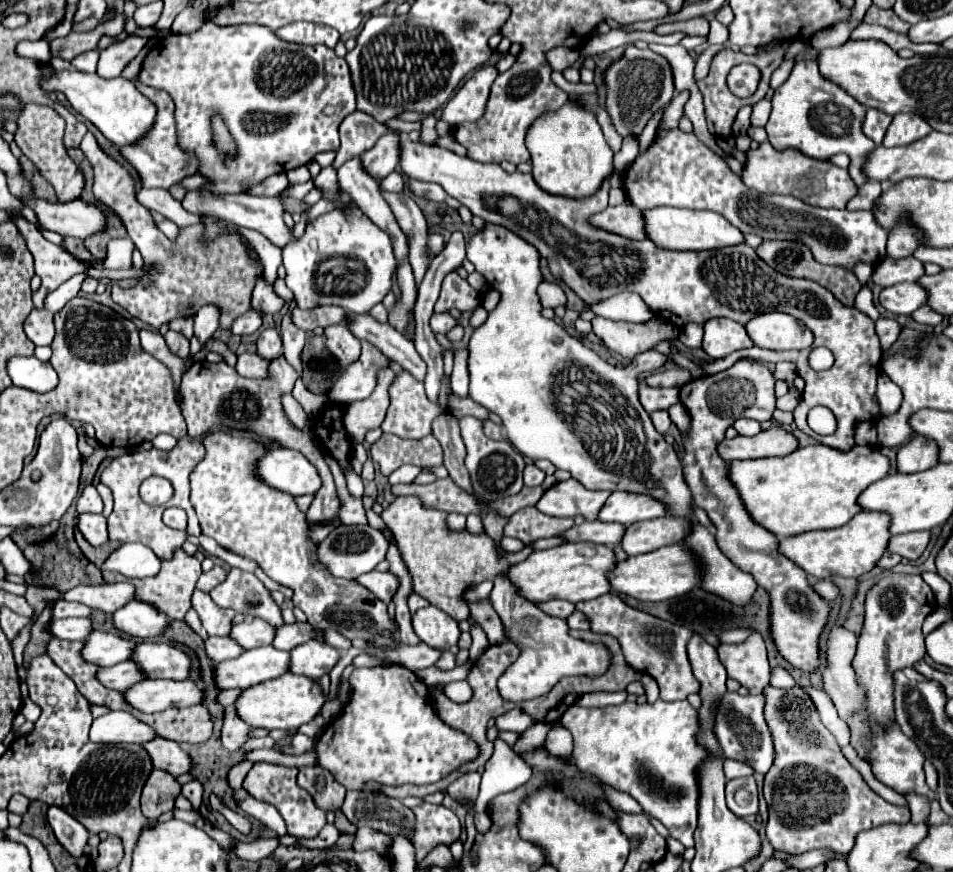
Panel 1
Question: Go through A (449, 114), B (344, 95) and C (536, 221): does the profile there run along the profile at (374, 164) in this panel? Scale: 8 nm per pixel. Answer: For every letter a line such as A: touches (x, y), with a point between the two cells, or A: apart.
A: apart
B: apart
C: touches (397, 151)

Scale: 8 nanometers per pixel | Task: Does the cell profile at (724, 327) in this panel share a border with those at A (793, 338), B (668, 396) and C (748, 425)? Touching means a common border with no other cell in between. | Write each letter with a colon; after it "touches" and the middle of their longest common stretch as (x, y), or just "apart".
A: touches (748, 334)
B: apart
C: apart

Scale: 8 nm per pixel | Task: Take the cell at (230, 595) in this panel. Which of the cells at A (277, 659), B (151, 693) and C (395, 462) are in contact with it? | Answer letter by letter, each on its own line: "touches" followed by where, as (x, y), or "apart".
A: apart
B: apart
C: apart

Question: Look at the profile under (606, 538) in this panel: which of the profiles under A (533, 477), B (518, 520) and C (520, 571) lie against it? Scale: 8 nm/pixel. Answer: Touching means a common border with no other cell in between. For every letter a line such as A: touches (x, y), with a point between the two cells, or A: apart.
A: apart
B: touches (567, 530)
C: touches (590, 542)

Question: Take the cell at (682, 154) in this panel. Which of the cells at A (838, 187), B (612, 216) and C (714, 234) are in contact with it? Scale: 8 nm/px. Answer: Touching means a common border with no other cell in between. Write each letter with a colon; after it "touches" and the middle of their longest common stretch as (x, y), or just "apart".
A: touches (788, 194)
B: touches (636, 206)
C: touches (699, 209)

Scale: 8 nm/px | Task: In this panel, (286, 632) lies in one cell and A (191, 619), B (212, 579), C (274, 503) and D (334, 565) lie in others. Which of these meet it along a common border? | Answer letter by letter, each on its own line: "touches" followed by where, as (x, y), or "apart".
A: apart
B: apart
C: touches (313, 626)
D: apart

